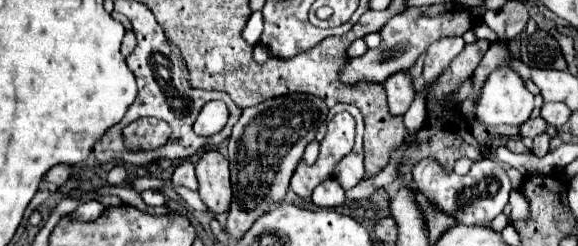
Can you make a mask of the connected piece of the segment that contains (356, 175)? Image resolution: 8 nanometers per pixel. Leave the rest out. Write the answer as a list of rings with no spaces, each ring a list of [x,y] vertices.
[[[337,104],[329,110],[329,118],[333,118],[337,112],[347,110],[356,122],[356,137],[353,150],[337,164],[337,168],[333,170],[333,178],[343,186],[343,190],[349,190],[353,186],[357,186],[363,180],[363,116],[361,112],[351,106],[351,104]]]

